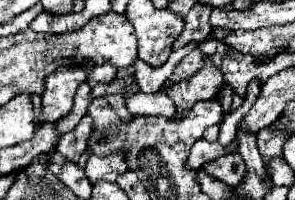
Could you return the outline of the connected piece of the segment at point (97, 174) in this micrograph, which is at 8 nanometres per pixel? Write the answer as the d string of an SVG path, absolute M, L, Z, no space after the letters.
M121 148L121 150L115 150L107 156L91 156L89 162L87 162L87 168L85 168L85 174L87 178L95 184L99 180L107 180L107 182L115 182L117 176L125 174L129 170L129 164L127 164L127 148Z

